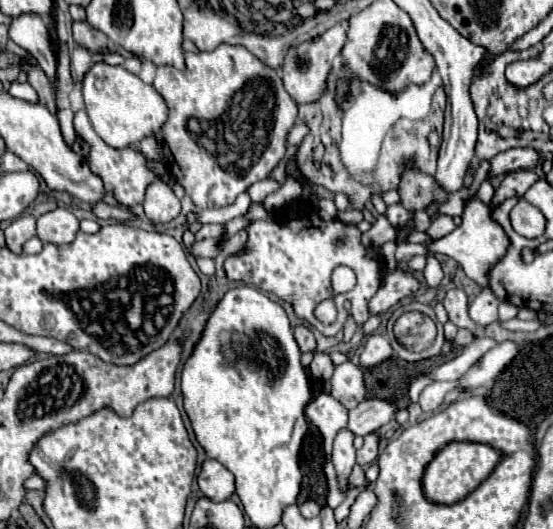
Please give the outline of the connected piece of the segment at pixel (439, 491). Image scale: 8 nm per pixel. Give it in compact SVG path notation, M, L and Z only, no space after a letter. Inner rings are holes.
M451 442L437 452L437 456L431 460L431 464L425 470L423 476L425 496L439 504L455 504L463 500L467 494L471 494L495 470L495 466L497 466L495 448L475 442Z

